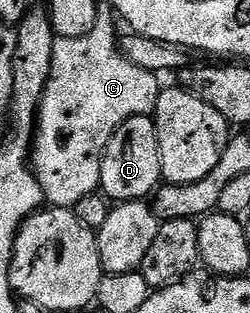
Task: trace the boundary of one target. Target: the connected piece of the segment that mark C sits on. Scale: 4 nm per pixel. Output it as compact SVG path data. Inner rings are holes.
M108 16L101 17L100 21L96 23L94 32L90 32L81 38L62 38L57 37L54 46L54 57L51 60L50 80L47 81L47 86L43 92L43 99L40 101L40 108L37 114L36 136L33 141L33 154L31 156L32 167L36 173L36 178L42 184L45 201L55 209L73 209L82 196L87 194L95 194L100 190L100 169L104 163L104 153L108 150L110 140L116 134L116 130L127 120L139 114L148 116L155 111L158 100L160 99L160 92L162 89L161 79L155 74L151 74L148 70L144 70L138 64L131 62L124 53L122 53L118 46L118 34L116 38L116 26L108 19Z

